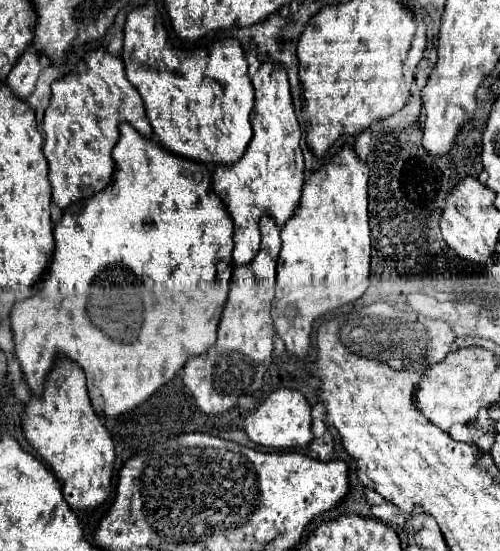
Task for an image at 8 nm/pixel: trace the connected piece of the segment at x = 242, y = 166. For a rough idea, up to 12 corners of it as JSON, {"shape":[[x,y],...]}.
{"shape":[[286,71],[252,77],[254,137],[212,173],[234,221],[234,265],[260,247],[260,219],[294,215],[304,159]]}

